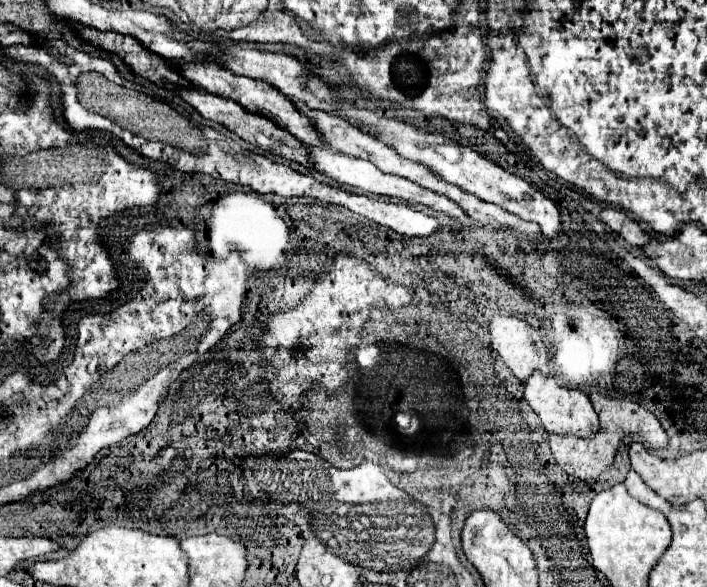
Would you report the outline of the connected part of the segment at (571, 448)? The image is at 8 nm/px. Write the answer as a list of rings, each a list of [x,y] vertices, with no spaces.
[[[593,392],[591,394],[591,402],[595,412],[599,414],[601,420],[601,430],[595,434],[595,438],[577,438],[577,436],[559,436],[559,434],[551,434],[549,436],[549,444],[553,450],[553,456],[557,460],[557,464],[571,476],[579,478],[579,480],[593,480],[599,474],[603,474],[605,470],[609,470],[609,466],[615,460],[617,448],[623,440],[623,436],[627,434],[635,434],[639,436],[645,444],[649,444],[651,448],[665,448],[669,444],[669,438],[661,426],[661,422],[645,408],[641,408],[635,402],[629,400],[613,400],[613,398],[603,398],[601,394]]]

